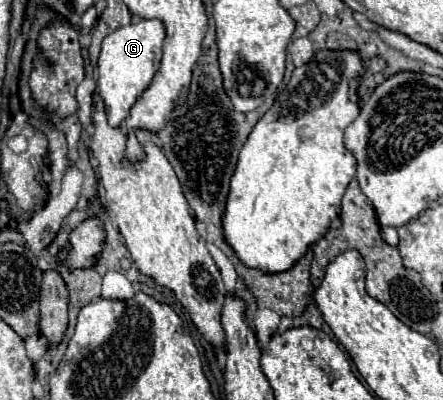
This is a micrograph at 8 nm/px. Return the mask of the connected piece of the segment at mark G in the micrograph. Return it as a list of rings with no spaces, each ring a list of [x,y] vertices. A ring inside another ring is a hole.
[[[139,19],[105,37],[101,55],[99,55],[97,91],[101,93],[101,97],[105,101],[109,125],[113,125],[113,127],[121,125],[125,121],[125,117],[129,115],[133,103],[151,85],[153,77],[159,71],[163,41],[165,41],[165,27],[159,19]]]

